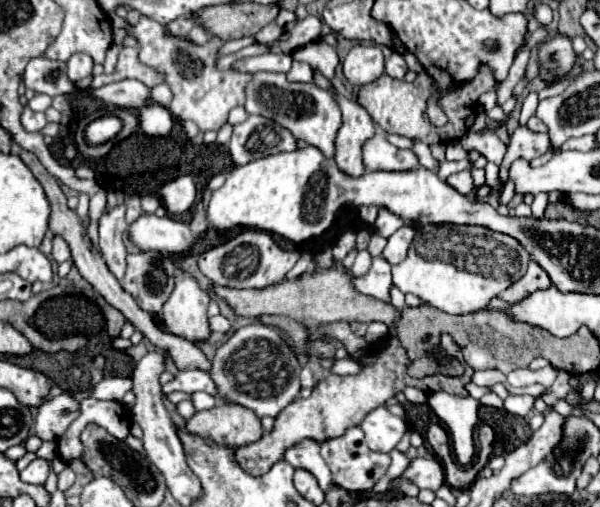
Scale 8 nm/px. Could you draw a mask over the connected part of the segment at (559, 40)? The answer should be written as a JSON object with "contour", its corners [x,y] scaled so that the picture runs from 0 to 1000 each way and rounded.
{"contour":[[[923,69],[910,85],[897,93],[900,108],[900,148],[910,160],[927,160],[940,152],[960,116],[960,105],[953,101],[953,81],[943,69]]]}

